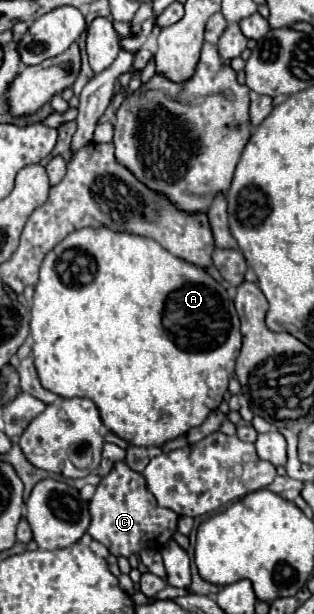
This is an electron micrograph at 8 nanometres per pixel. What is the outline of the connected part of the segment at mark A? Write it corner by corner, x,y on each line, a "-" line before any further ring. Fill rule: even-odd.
106,226
94,228
94,232
88,232
88,230
92,228
80,228
76,232
70,232
60,244
56,244
46,254
40,266
40,280
34,288
34,300
30,308
30,336
32,336
34,366
46,390
52,390
62,398
82,396
96,402
104,426
112,430
116,436
136,446
162,446
164,442
186,434
190,428
200,426
206,420
206,416
220,406
222,396
228,390
228,380
234,374
234,362
242,346
240,320
234,308
234,300
230,298
226,288
220,282
216,282
204,268
172,256
152,238
144,238
128,232
112,232

